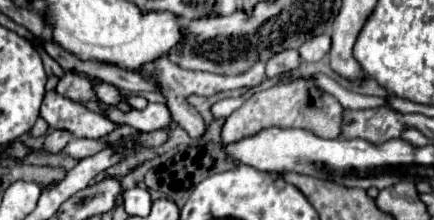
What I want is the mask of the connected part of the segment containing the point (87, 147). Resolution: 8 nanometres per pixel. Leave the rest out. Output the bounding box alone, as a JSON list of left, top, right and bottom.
[64,138,108,160]

